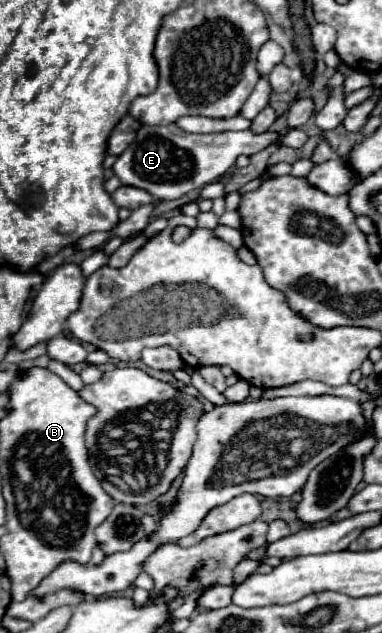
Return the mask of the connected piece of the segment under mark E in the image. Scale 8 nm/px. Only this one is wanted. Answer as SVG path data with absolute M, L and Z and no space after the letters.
M176 123L160 127L142 125L136 133L136 139L116 159L112 171L124 185L140 187L156 199L172 201L216 181L230 167L234 167L238 155L254 155L266 145L270 145L274 139L276 135L268 131L260 135L254 135L252 131L226 131L202 135L186 133Z

